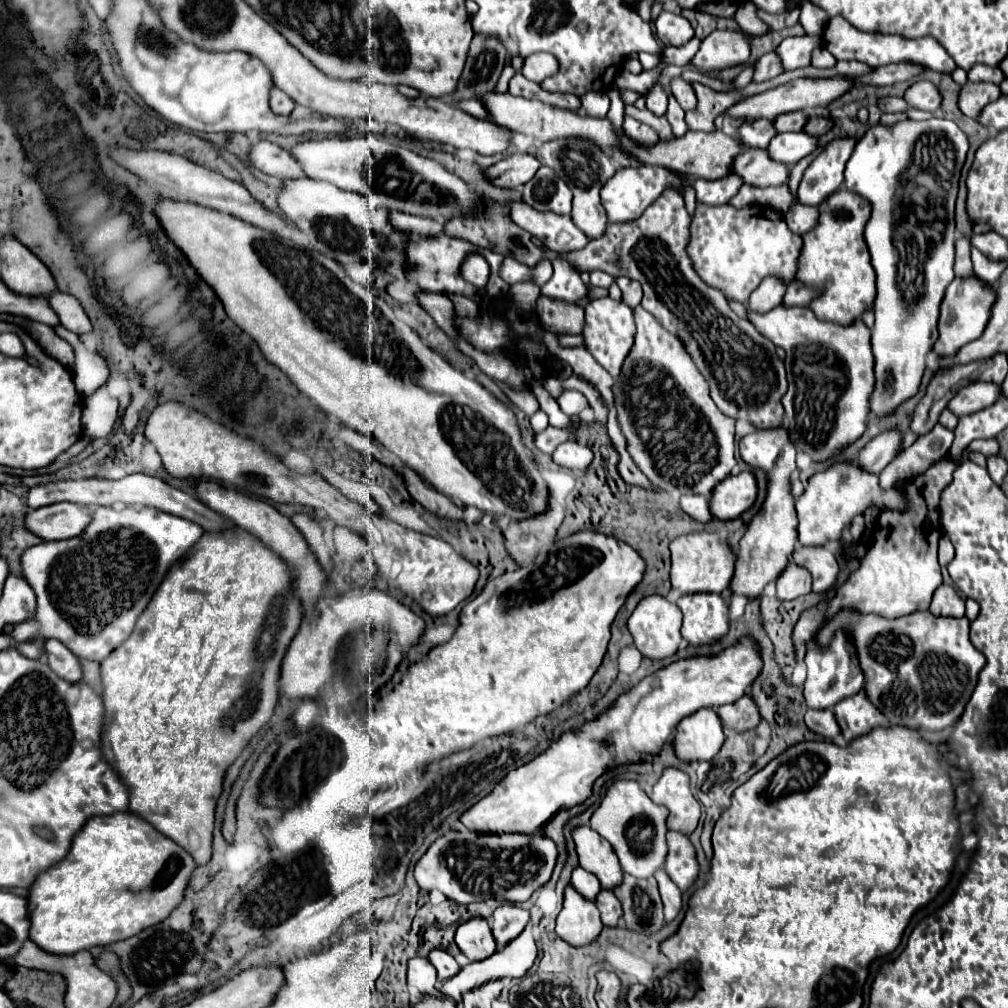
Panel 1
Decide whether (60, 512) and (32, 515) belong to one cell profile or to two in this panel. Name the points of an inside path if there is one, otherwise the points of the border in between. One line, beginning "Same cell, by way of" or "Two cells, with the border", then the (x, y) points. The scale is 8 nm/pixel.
Same cell, by way of (46, 511)

